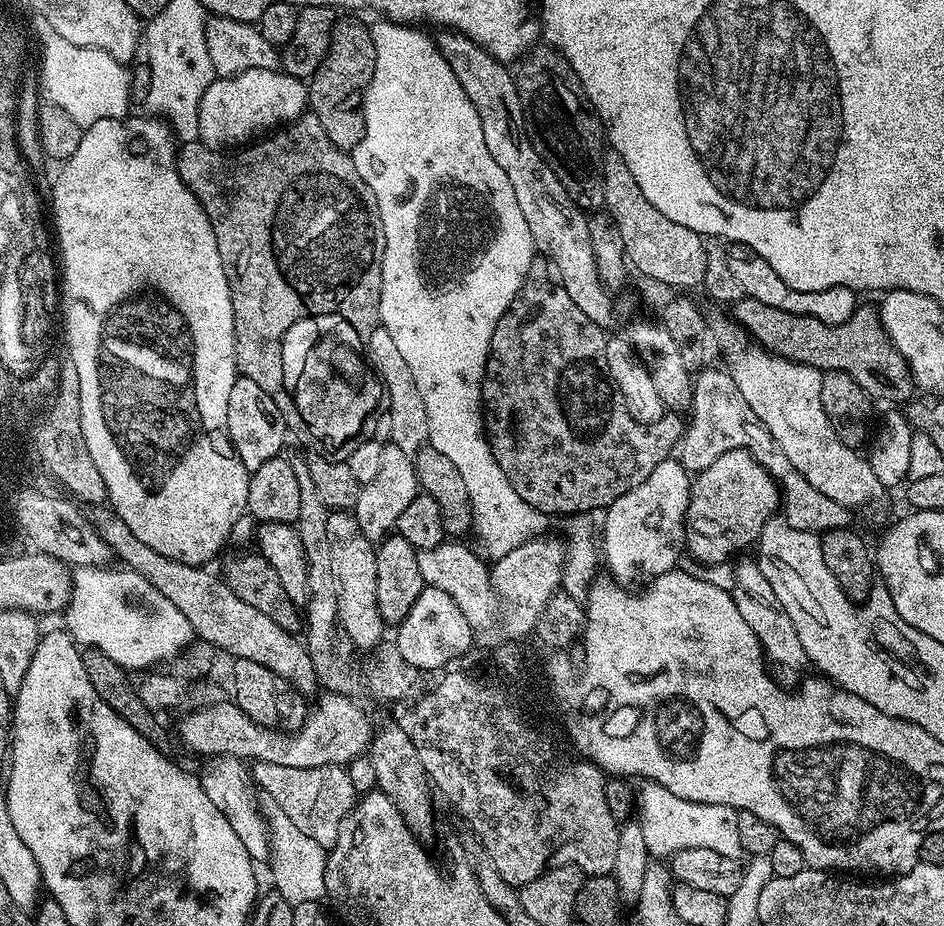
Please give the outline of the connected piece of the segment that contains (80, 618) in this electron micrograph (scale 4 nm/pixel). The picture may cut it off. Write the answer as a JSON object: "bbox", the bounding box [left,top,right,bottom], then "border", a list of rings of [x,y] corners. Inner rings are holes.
{"bbox":[62,566,194,670],"border":[[[112,566],[73,567],[72,596],[62,616],[63,627],[77,645],[102,650],[102,654],[114,658],[114,662],[126,670],[148,668],[151,664],[174,659],[194,640],[186,614],[182,614],[170,598],[162,598],[162,594],[154,590],[142,574],[120,571],[115,572]]]}

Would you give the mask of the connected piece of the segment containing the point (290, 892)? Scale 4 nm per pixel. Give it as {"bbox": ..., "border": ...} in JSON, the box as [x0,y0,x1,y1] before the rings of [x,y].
{"bbox":[263,802,326,906],"border":[[[268,802],[263,805],[264,819],[268,821],[268,843],[270,845],[270,865],[275,891],[293,906],[298,903],[323,901],[326,890],[326,855],[325,845],[314,838],[302,834],[280,807]]]}

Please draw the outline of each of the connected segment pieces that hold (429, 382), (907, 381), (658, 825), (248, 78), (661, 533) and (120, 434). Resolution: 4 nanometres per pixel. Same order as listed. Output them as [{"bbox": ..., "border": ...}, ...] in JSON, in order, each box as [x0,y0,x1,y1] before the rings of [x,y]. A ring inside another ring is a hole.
[{"bbox":[350,18,550,561],"border":[[[380,18],[377,24],[371,25],[372,41],[376,51],[374,74],[372,81],[364,89],[364,137],[350,155],[358,174],[362,174],[362,182],[370,186],[374,198],[378,202],[378,210],[382,218],[384,231],[384,253],[382,254],[382,290],[380,291],[380,324],[394,338],[399,352],[410,366],[414,374],[414,386],[418,386],[418,394],[422,394],[422,402],[426,406],[428,419],[428,444],[438,450],[438,454],[446,454],[454,466],[458,466],[458,474],[462,474],[462,482],[466,482],[466,494],[470,494],[472,503],[472,527],[474,536],[480,539],[479,551],[489,561],[500,560],[510,550],[518,550],[522,542],[533,540],[535,536],[543,536],[549,531],[550,517],[547,512],[539,512],[530,502],[518,495],[518,490],[510,486],[506,474],[498,466],[492,453],[492,446],[486,435],[486,424],[482,419],[482,385],[484,383],[484,367],[488,364],[488,347],[494,334],[494,326],[498,326],[498,318],[506,314],[510,302],[518,294],[522,282],[534,267],[532,259],[538,256],[534,238],[530,238],[530,226],[526,226],[526,217],[518,206],[518,198],[514,198],[514,186],[510,186],[510,178],[502,171],[502,166],[494,162],[490,150],[486,150],[486,138],[482,138],[482,122],[478,110],[474,110],[474,102],[466,98],[466,90],[462,90],[462,82],[454,78],[454,70],[446,62],[446,58],[436,47],[436,41],[430,35],[423,36],[421,29],[407,24],[393,24],[387,18]]]},{"bbox":[731,296,914,401],"border":[[[741,296],[731,305],[731,315],[737,324],[748,333],[759,347],[775,356],[792,360],[796,364],[808,364],[811,368],[825,372],[845,372],[866,390],[873,401],[913,399],[914,381],[908,364],[892,347],[890,338],[880,327],[880,315],[875,307],[857,307],[856,312],[846,322],[827,324],[818,322],[802,314],[790,314],[786,310],[774,310],[758,298]],[[912,396],[912,397],[911,397]]]},{"bbox":[638,782,745,861],"border":[[[644,782],[639,786],[638,821],[649,857],[671,858],[678,850],[714,850],[722,854],[722,858],[734,861],[739,861],[745,855],[738,835],[737,809],[721,804],[690,802],[686,798],[678,798],[678,794],[670,794],[666,786],[658,786],[654,782]]]},{"bbox":[196,70,307,150],"border":[[[246,70],[237,76],[221,76],[213,80],[200,99],[200,109],[196,112],[200,140],[217,150],[228,146],[224,144],[244,146],[264,134],[259,132],[267,128],[275,129],[299,120],[307,108],[305,81],[287,76],[283,70]]]},{"bbox":[602,458,692,586],"border":[[[669,458],[658,462],[658,466],[654,466],[653,472],[650,474],[650,478],[646,478],[646,482],[638,482],[638,486],[634,486],[634,490],[630,490],[626,494],[622,494],[622,498],[618,498],[614,503],[612,503],[608,509],[603,513],[604,516],[604,544],[602,540],[602,560],[606,565],[608,563],[607,575],[611,579],[615,580],[617,584],[621,586],[632,586],[639,576],[645,576],[645,578],[651,578],[654,576],[661,576],[667,572],[673,571],[681,563],[682,555],[685,551],[685,541],[684,541],[684,525],[685,516],[687,514],[687,504],[690,502],[690,492],[691,492],[692,480],[690,479],[690,474],[688,471],[682,467],[679,460],[675,458]]]},{"bbox":[52,114,250,568],"border":[[[132,114],[123,120],[103,120],[102,122],[87,125],[81,134],[78,150],[75,150],[68,160],[63,161],[61,168],[64,169],[61,170],[60,177],[57,178],[56,185],[52,188],[52,212],[56,215],[56,232],[54,228],[54,236],[56,240],[57,238],[60,239],[59,259],[64,259],[64,268],[62,264],[64,336],[68,339],[67,355],[74,362],[74,370],[78,370],[78,386],[80,387],[80,397],[82,398],[82,438],[86,438],[86,450],[90,450],[90,458],[94,458],[94,466],[98,466],[98,474],[102,474],[102,482],[106,484],[106,490],[108,491],[107,503],[119,514],[122,522],[126,522],[126,526],[130,526],[130,530],[134,530],[137,538],[141,542],[146,542],[146,546],[150,546],[150,550],[158,550],[158,554],[162,554],[166,558],[174,558],[174,562],[186,562],[190,566],[198,568],[211,565],[211,560],[223,550],[224,543],[227,545],[231,541],[234,522],[237,522],[238,518],[247,513],[248,510],[248,478],[250,473],[246,466],[242,466],[242,462],[230,442],[228,427],[226,426],[226,402],[230,398],[230,389],[233,388],[238,375],[234,310],[232,309],[232,295],[228,285],[228,275],[224,269],[222,254],[218,254],[218,242],[216,241],[210,218],[206,214],[206,210],[202,210],[198,198],[188,189],[186,182],[182,182],[182,178],[176,169],[176,149],[178,144],[174,139],[173,129],[163,119],[152,119],[156,120],[147,120],[144,116]]]}]

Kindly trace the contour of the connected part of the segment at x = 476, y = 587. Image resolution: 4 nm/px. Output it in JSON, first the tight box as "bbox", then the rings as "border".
{"bbox":[418,542,498,630],"border":[[[445,542],[434,550],[419,550],[418,570],[422,570],[422,578],[427,587],[442,590],[445,594],[450,594],[450,598],[454,598],[458,610],[466,614],[466,622],[470,622],[472,629],[484,630],[497,619],[498,601],[496,591],[492,588],[489,565],[473,552],[464,542]]]}

